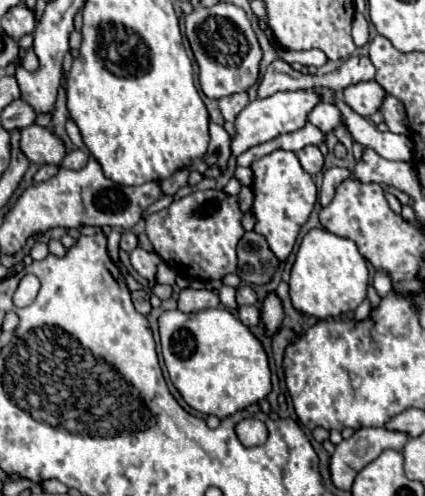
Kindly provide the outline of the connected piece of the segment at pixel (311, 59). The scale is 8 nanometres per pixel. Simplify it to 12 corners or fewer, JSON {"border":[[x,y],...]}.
{"border":[[277,48],[285,62],[321,68],[327,56],[321,50],[291,52]]}

